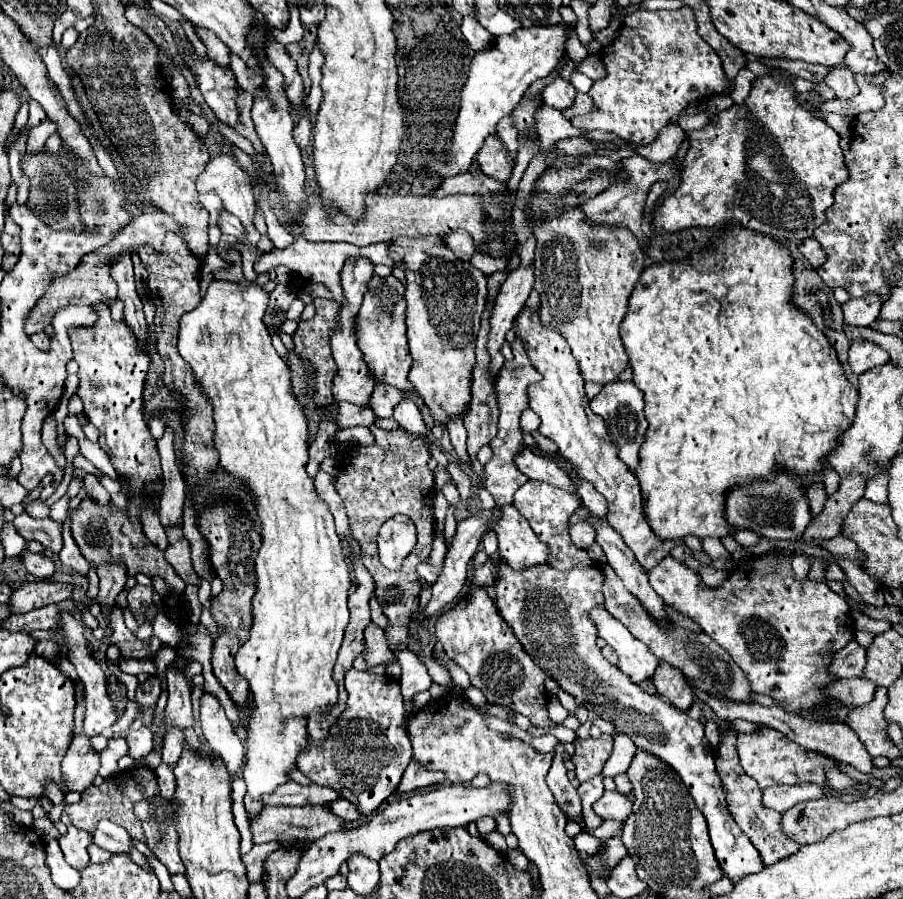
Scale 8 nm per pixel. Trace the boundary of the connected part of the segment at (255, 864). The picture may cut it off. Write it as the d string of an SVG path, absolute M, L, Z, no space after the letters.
M277 841L265 843L265 845L253 845L253 849L245 855L241 855L243 865L247 867L247 879L249 883L255 883L257 879L261 879L261 871L263 871L263 859L273 853L277 849Z

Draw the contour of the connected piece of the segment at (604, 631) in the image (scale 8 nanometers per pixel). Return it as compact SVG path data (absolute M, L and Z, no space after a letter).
M597 607L591 611L591 619L595 621L599 629L599 637L607 641L619 655L619 669L633 679L633 683L643 683L653 679L653 673L659 665L659 659L641 643L637 637L629 633L625 625L621 625L617 619L613 619L603 607Z

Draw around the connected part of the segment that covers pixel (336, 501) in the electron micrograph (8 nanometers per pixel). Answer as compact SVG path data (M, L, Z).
M319 471L317 477L315 477L315 491L329 505L329 509L333 513L333 519L335 519L335 525L337 525L337 535L349 543L351 537L349 537L347 513L345 513L345 505L343 505L341 497L337 495L337 491L333 487L333 477L325 471Z

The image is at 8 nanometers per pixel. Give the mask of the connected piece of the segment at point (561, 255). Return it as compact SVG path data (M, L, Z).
M543 89L523 99L509 113L517 135L523 137L523 141L531 141L539 149L539 155L549 163L549 169L537 177L537 195L533 195L533 203L529 203L529 207L533 207L533 215L541 219L541 223L537 223L537 231L533 231L537 239L535 289L541 295L541 321L555 327L567 339L585 381L605 385L617 379L617 373L629 363L619 337L619 325L629 311L629 297L643 271L645 253L627 227L587 223L581 205L565 207L565 211L557 207L557 199L561 199L561 195L569 195L569 191L573 191L573 183L589 179L589 171L615 175L617 161L599 153L561 155L557 151L557 141L549 149L543 149L535 121L535 113L543 107L541 99Z

